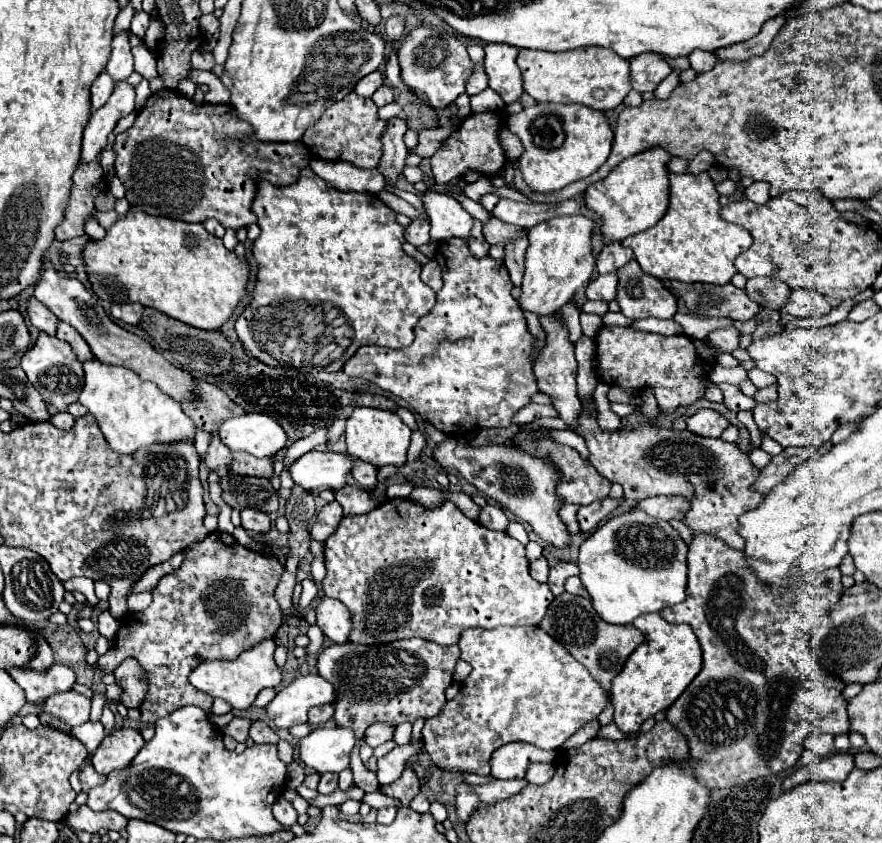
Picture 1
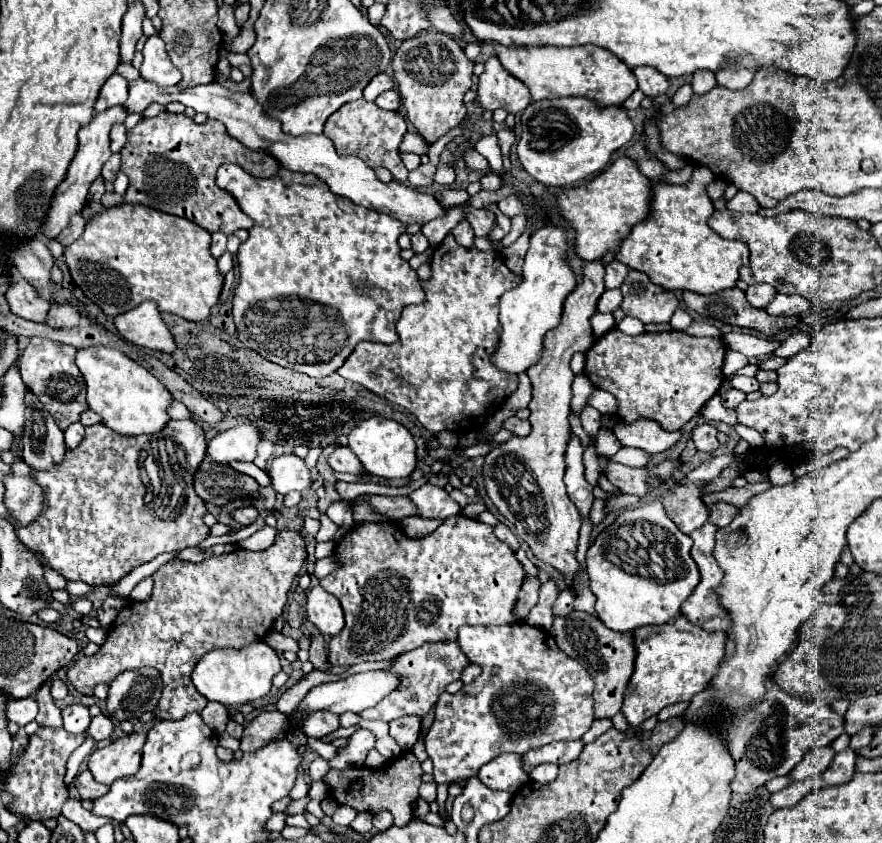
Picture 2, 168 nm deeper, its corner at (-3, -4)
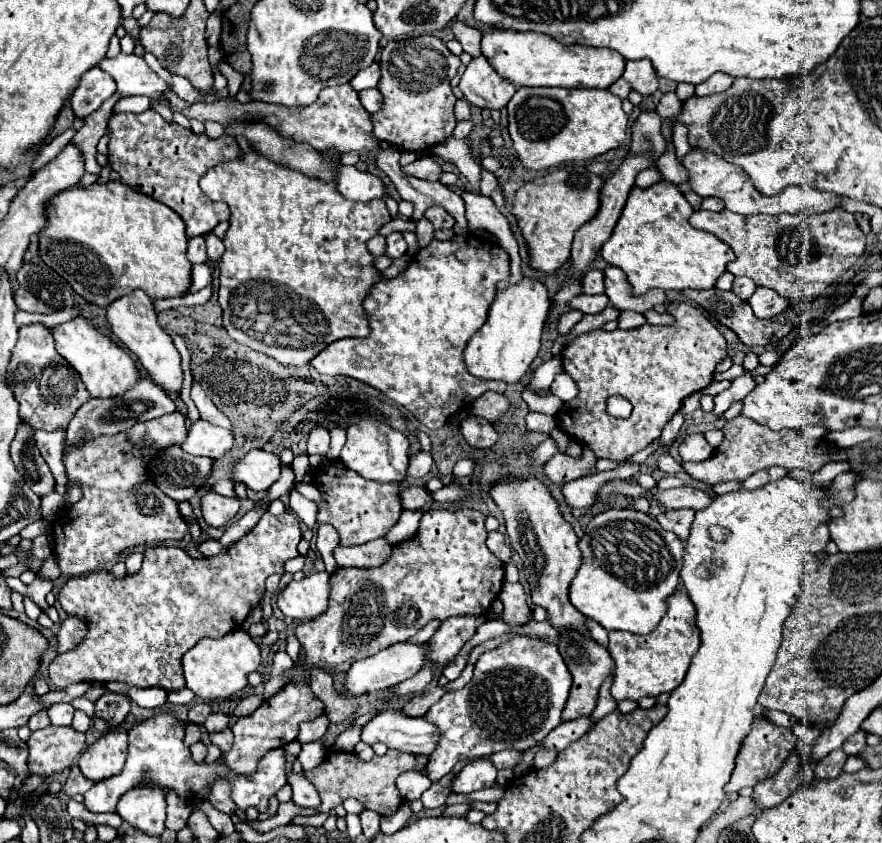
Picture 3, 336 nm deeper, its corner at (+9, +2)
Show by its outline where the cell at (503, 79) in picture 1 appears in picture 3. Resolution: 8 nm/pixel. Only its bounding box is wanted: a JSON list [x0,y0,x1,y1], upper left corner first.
[459,56,517,110]

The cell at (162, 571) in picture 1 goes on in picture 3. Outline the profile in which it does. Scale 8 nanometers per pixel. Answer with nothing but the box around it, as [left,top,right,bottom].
[57,616,89,652]

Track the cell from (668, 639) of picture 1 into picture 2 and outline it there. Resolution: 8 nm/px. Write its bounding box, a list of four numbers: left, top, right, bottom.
[621,616,727,728]

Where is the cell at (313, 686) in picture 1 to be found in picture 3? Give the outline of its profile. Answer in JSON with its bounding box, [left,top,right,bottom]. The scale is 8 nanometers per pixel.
[343,642,427,696]

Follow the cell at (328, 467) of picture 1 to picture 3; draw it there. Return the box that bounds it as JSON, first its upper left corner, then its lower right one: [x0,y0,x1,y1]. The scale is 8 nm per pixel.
[233,450,281,492]

